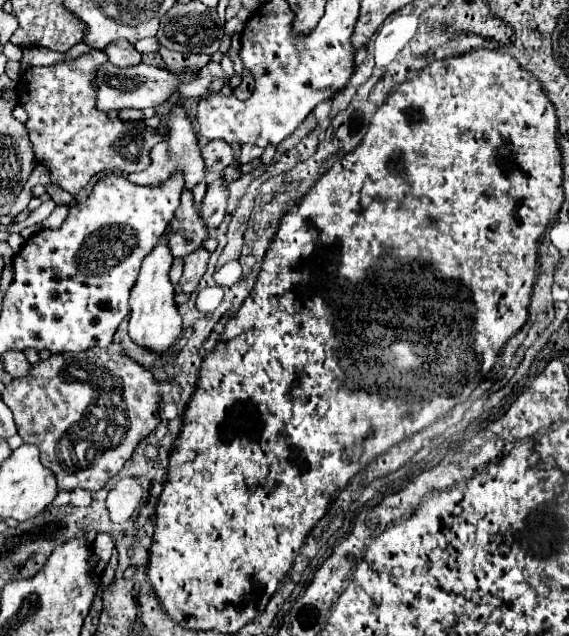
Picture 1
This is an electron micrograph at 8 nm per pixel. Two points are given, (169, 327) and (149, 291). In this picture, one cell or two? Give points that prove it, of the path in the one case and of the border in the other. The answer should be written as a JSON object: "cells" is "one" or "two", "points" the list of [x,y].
{"cells":"one","points":[[161,316]]}

